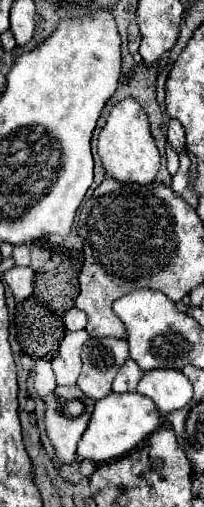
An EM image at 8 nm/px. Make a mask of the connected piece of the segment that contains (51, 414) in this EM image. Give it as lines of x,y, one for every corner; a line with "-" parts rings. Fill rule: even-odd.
73,385
73,387
57,387
53,395
45,399
47,409
45,409
45,427
47,435
57,451
57,459
61,463
73,463
75,461
75,449
77,443
87,429
87,423
93,413
95,401
85,397
85,393
-
79,399
85,405
85,411
77,417
67,417
65,415
65,403

